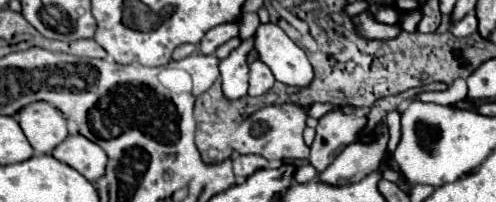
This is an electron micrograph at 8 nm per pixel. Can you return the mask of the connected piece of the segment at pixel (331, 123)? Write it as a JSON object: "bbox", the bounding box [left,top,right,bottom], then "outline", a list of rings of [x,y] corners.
{"bbox":[310,108,368,172],"outline":[[[342,108],[340,112],[330,112],[318,120],[316,138],[310,148],[310,164],[316,172],[324,172],[332,160],[342,152],[342,148],[356,140],[368,140],[368,136],[358,136],[358,130],[366,126],[366,118],[354,116],[354,108]]]}

